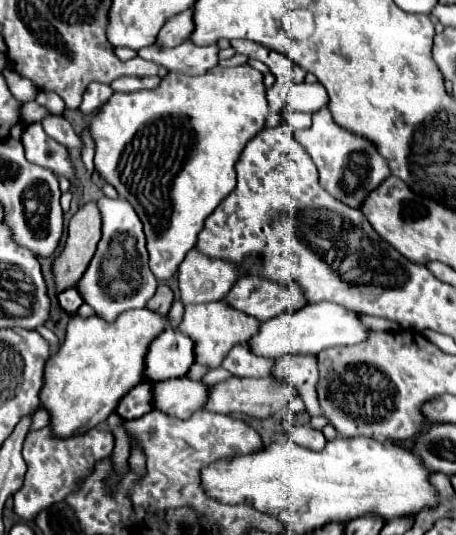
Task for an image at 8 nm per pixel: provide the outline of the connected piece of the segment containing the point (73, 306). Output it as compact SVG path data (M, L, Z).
M77 286L67 288L67 290L59 292L59 304L61 304L69 314L75 314L75 312L77 312L77 308L83 304L83 296L79 294Z

